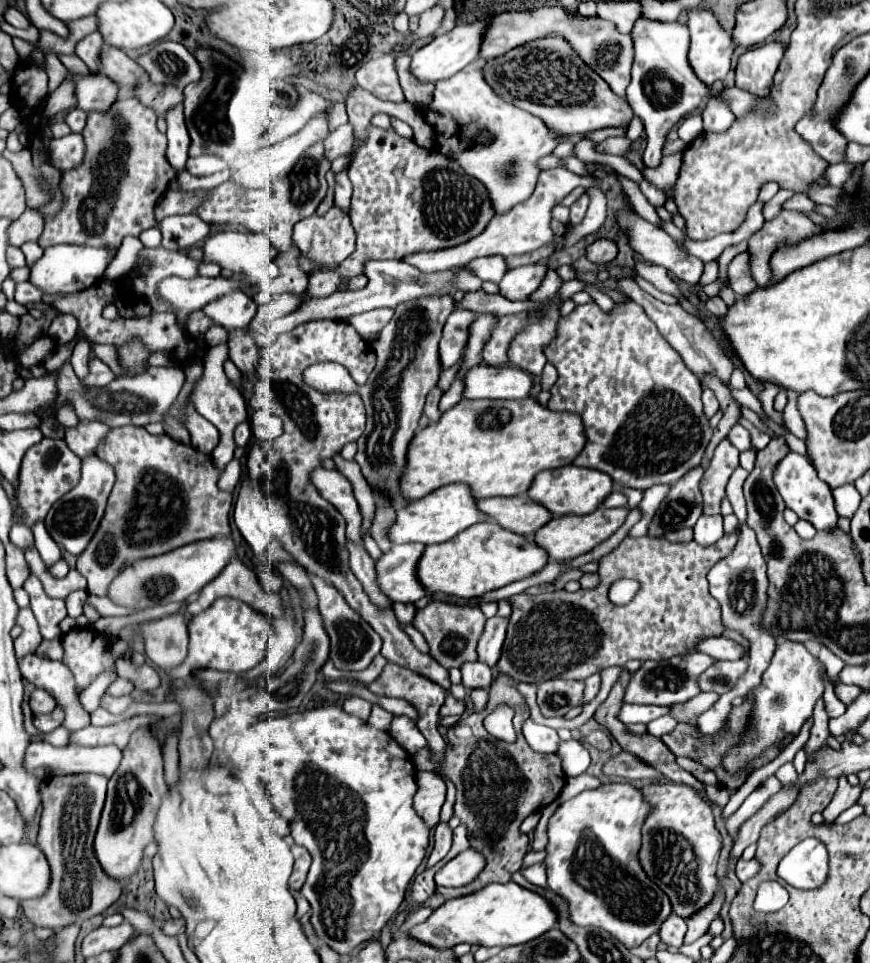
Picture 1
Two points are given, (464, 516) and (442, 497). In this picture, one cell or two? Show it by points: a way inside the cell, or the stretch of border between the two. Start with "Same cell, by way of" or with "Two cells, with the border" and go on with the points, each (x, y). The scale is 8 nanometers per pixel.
Same cell, by way of (453, 509)

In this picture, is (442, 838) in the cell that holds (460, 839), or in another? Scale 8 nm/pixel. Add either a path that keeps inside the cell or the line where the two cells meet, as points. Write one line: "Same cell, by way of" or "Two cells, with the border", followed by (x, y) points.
Two cells, with the border (439, 866), (440, 861), (443, 858), (445, 858), (445, 856), (449, 853), (449, 850), (451, 849), (453, 830)

